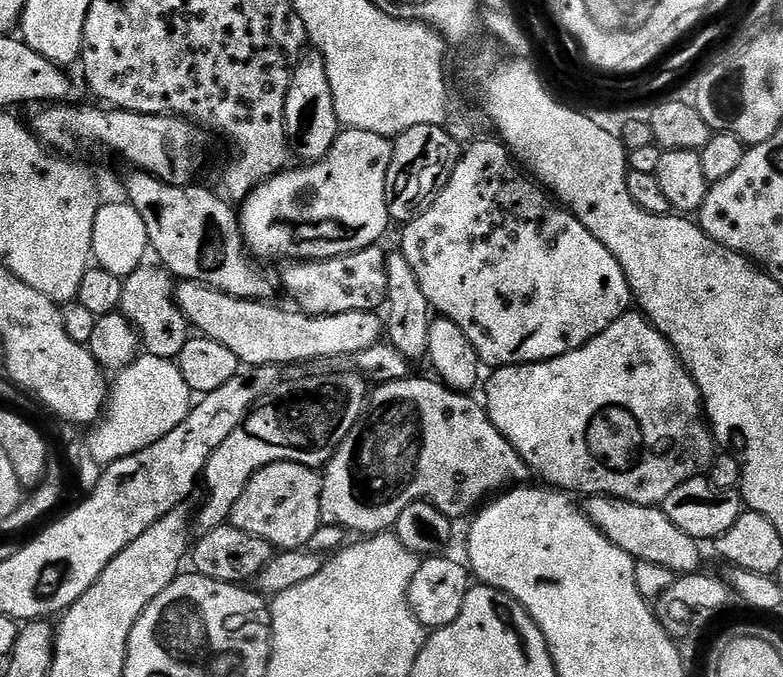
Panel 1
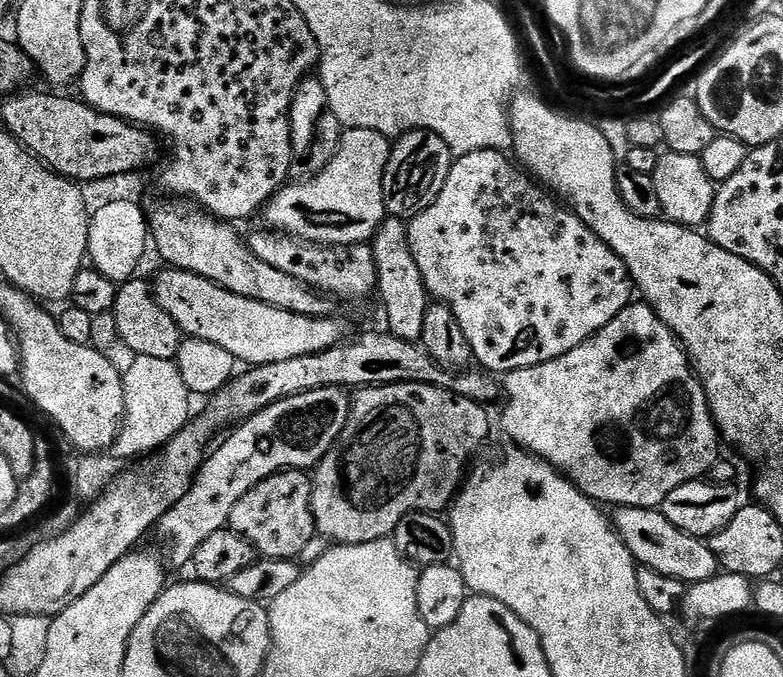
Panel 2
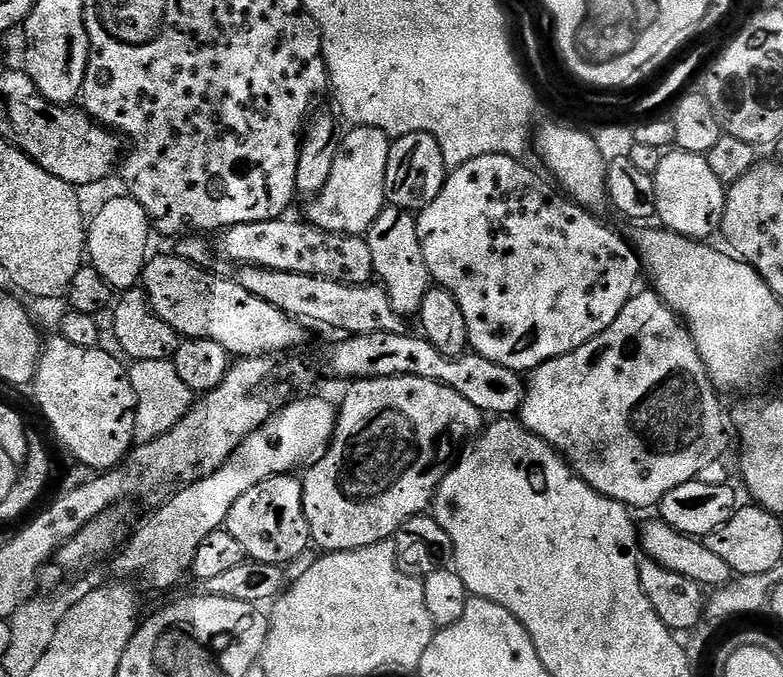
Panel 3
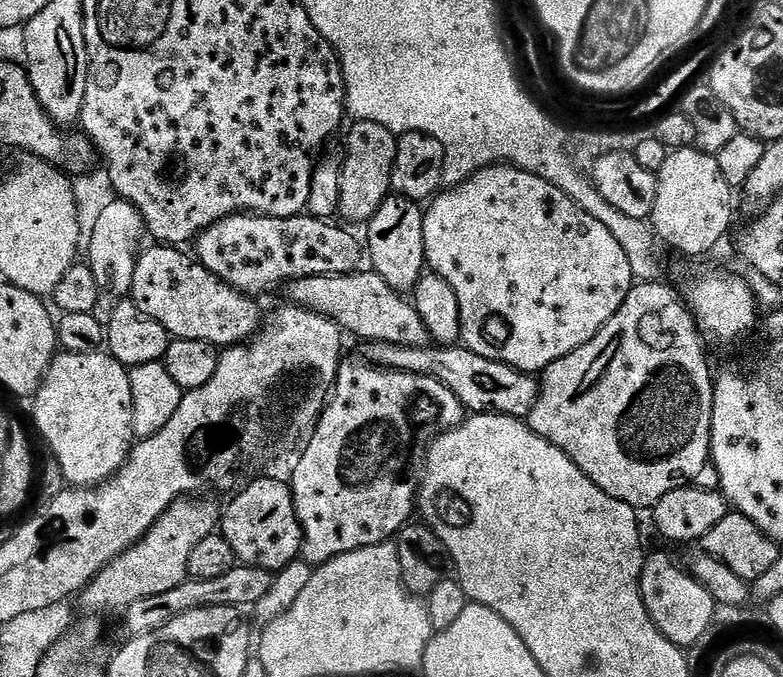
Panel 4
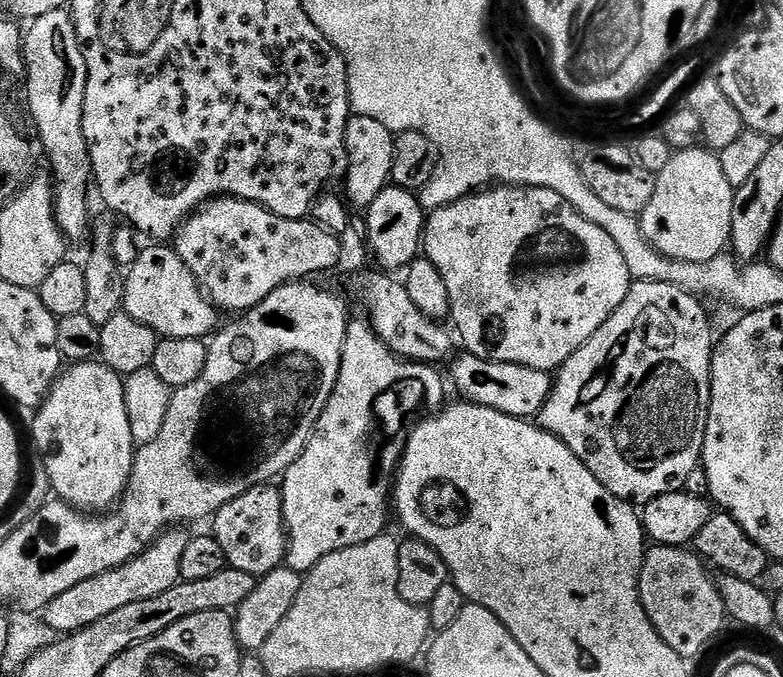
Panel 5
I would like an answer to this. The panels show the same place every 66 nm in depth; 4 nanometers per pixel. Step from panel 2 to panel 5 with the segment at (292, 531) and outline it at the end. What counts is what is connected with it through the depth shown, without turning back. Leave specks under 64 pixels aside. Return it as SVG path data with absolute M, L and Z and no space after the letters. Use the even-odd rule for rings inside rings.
M275 483L259 484L246 490L246 494L234 498L234 502L226 502L226 506L222 506L211 517L211 524L211 535L216 537L218 546L222 546L227 567L259 578L285 563L288 532L284 528L282 494Z

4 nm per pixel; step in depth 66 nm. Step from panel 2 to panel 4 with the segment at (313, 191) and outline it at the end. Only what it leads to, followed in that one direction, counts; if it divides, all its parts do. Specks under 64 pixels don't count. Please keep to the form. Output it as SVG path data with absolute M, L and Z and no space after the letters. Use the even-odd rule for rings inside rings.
M358 120L351 126L353 128L348 132L348 157L342 160L339 215L363 225L371 220L378 206L382 206L392 192L392 167L398 136L386 130L386 126L378 126L378 122Z

